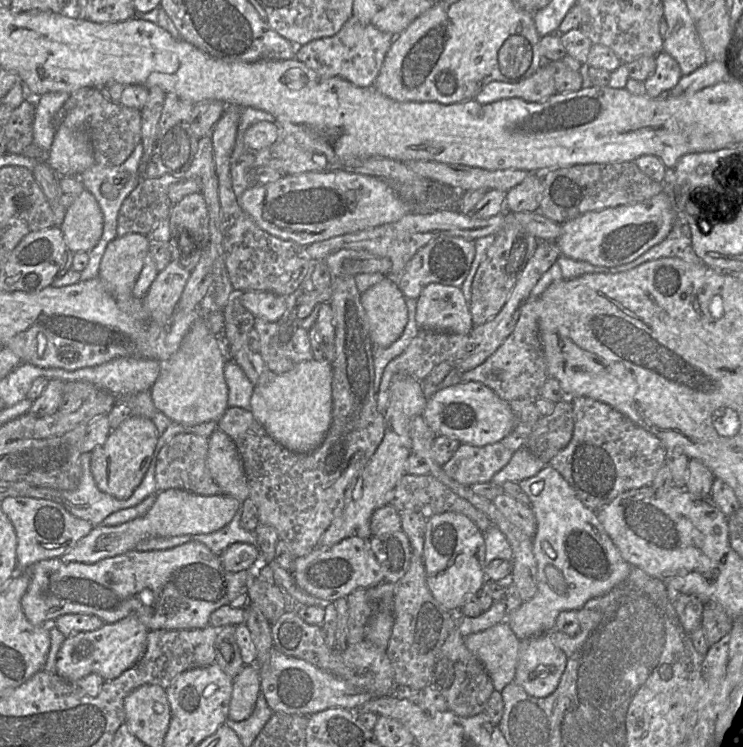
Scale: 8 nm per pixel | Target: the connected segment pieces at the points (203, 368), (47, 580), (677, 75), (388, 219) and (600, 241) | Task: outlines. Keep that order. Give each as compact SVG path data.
M200 315L191 325L179 349L169 359L159 362L159 375L150 389L156 409L172 422L183 426L218 422L228 408L228 387L224 377L226 358L226 341L222 340L222 336L214 335L208 327L205 315Z
M196 541L166 550L131 550L92 564L64 562L61 558L45 559L23 571L29 576L30 583L21 599L21 607L33 625L53 625L57 617L65 614L95 615L104 623L115 623L135 615L149 631L203 629L209 626L210 615L215 610L247 592L248 581L257 577L255 569L226 571L219 556Z
M660 51L655 56L655 70L644 81L646 95L656 98L666 95L682 77L678 62L668 53Z
M346 169L285 174L275 182L256 183L243 192L239 206L264 231L303 247L397 222L412 211L388 181Z
M665 192L652 198L629 205L605 208L586 212L573 220L561 224L561 233L556 240L561 255L585 261L595 266L615 267L632 262L651 247L663 241L670 233L675 222L675 213Z

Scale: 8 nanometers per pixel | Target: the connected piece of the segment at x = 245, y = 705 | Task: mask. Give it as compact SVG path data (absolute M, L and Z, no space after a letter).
M244 665L233 679L233 692L228 717L234 722L248 719L253 713L257 697L261 692L261 682L256 665Z

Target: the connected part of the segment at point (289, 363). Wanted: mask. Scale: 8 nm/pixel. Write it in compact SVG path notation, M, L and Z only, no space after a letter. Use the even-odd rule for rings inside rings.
M255 318L254 328L260 338L260 351L266 366L274 374L290 371L301 362L313 359L309 330L294 327L288 342L279 338L281 321Z

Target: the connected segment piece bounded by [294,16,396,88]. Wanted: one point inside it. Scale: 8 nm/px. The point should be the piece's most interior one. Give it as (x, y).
(356, 53)

